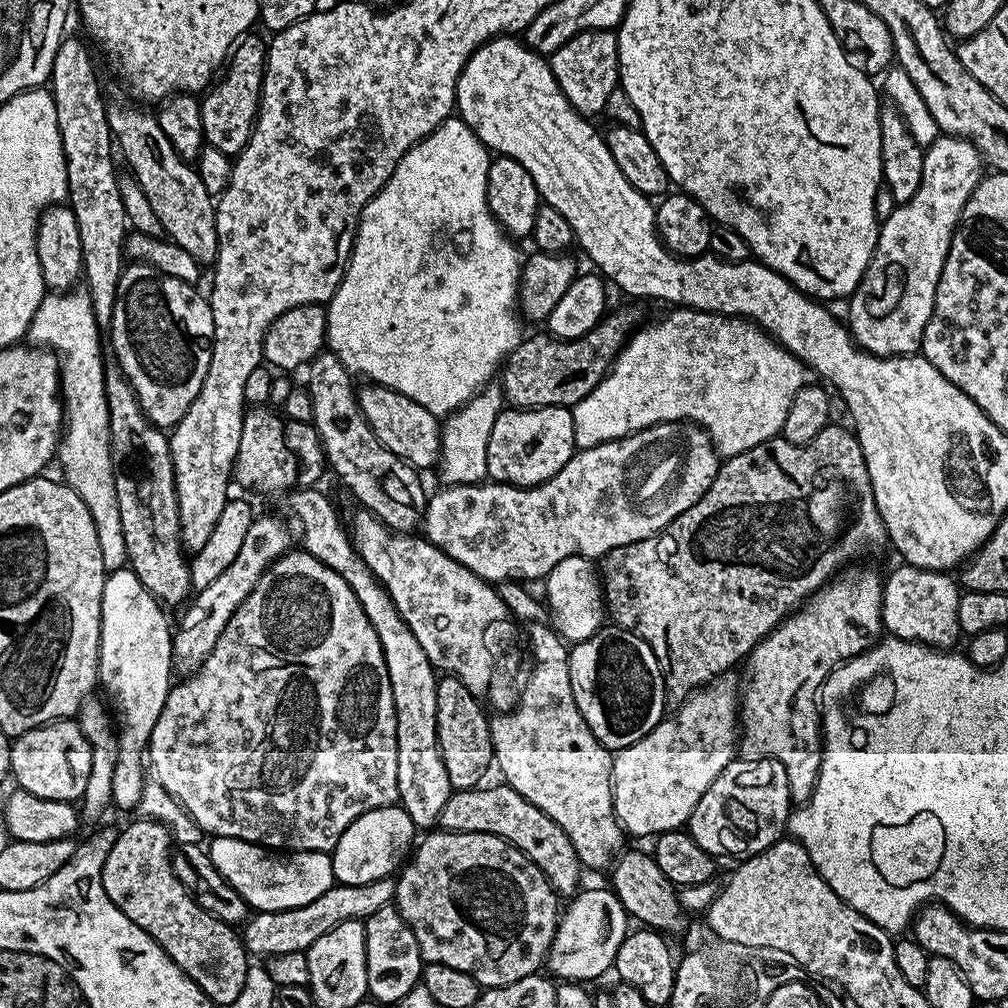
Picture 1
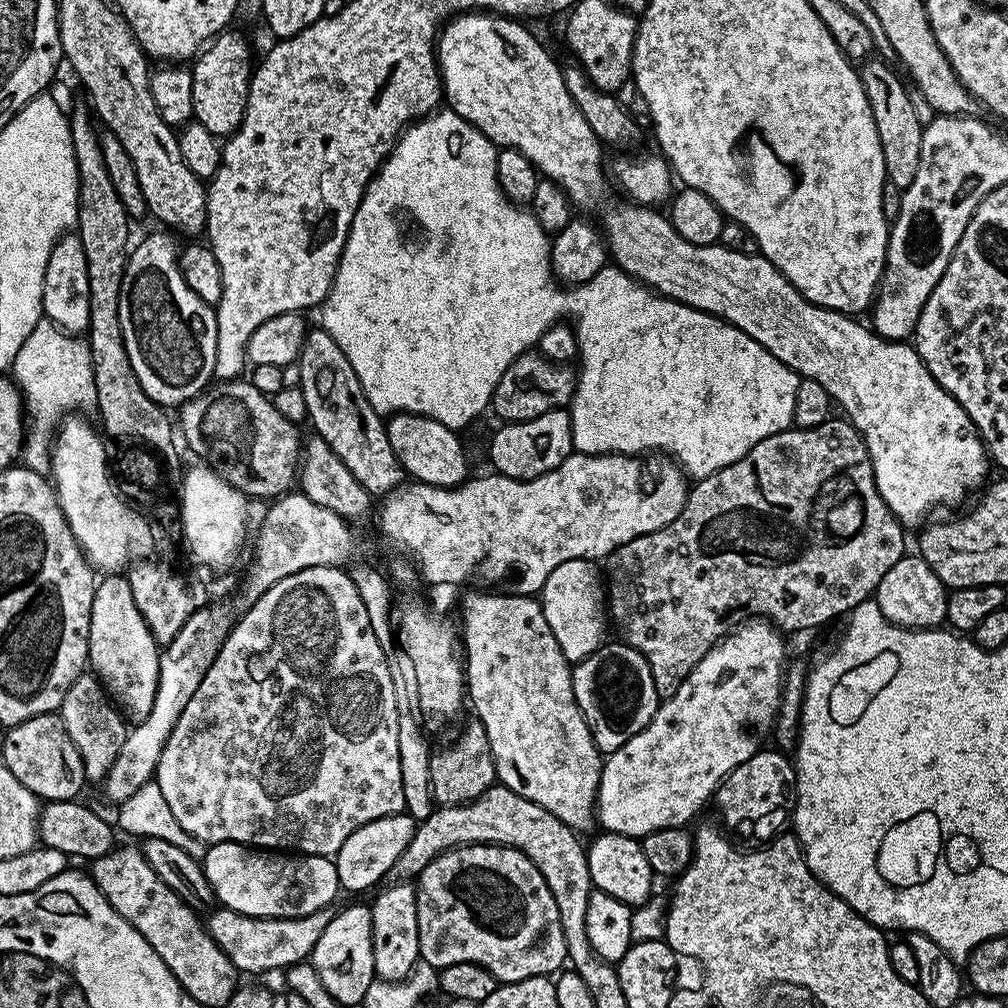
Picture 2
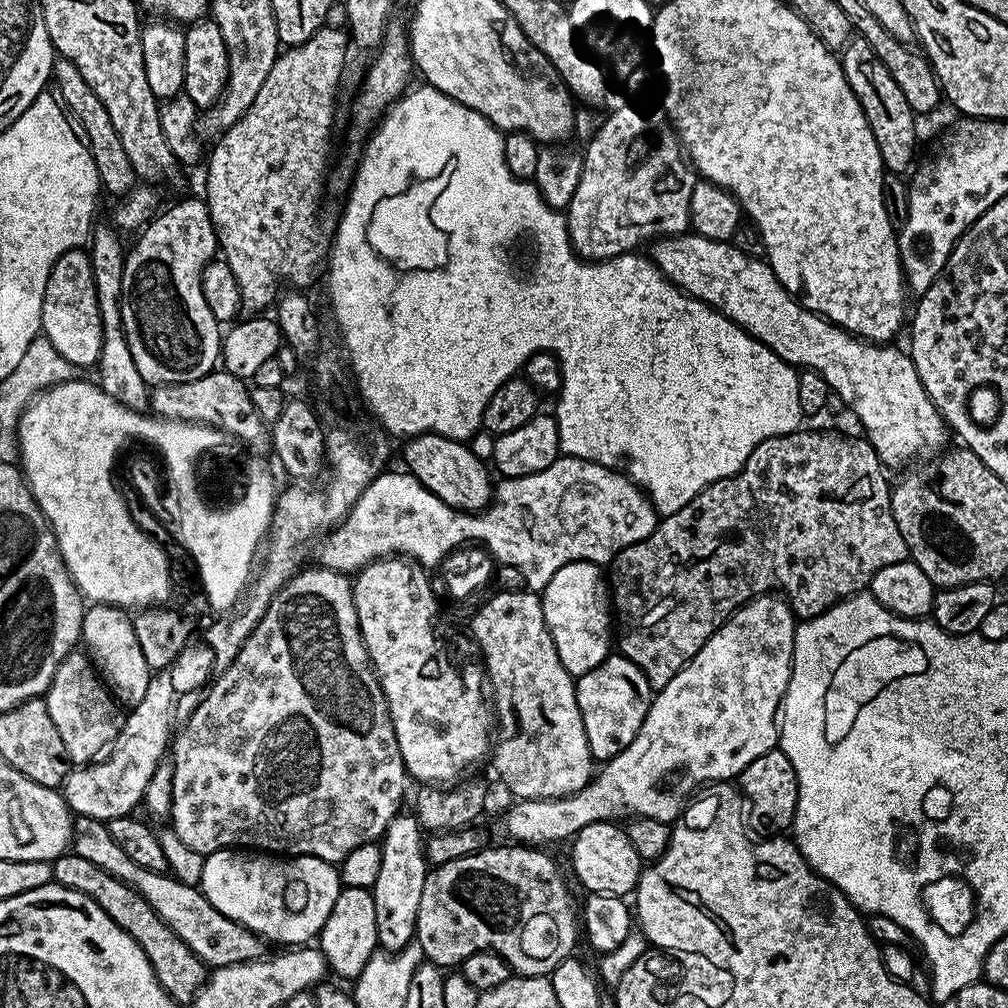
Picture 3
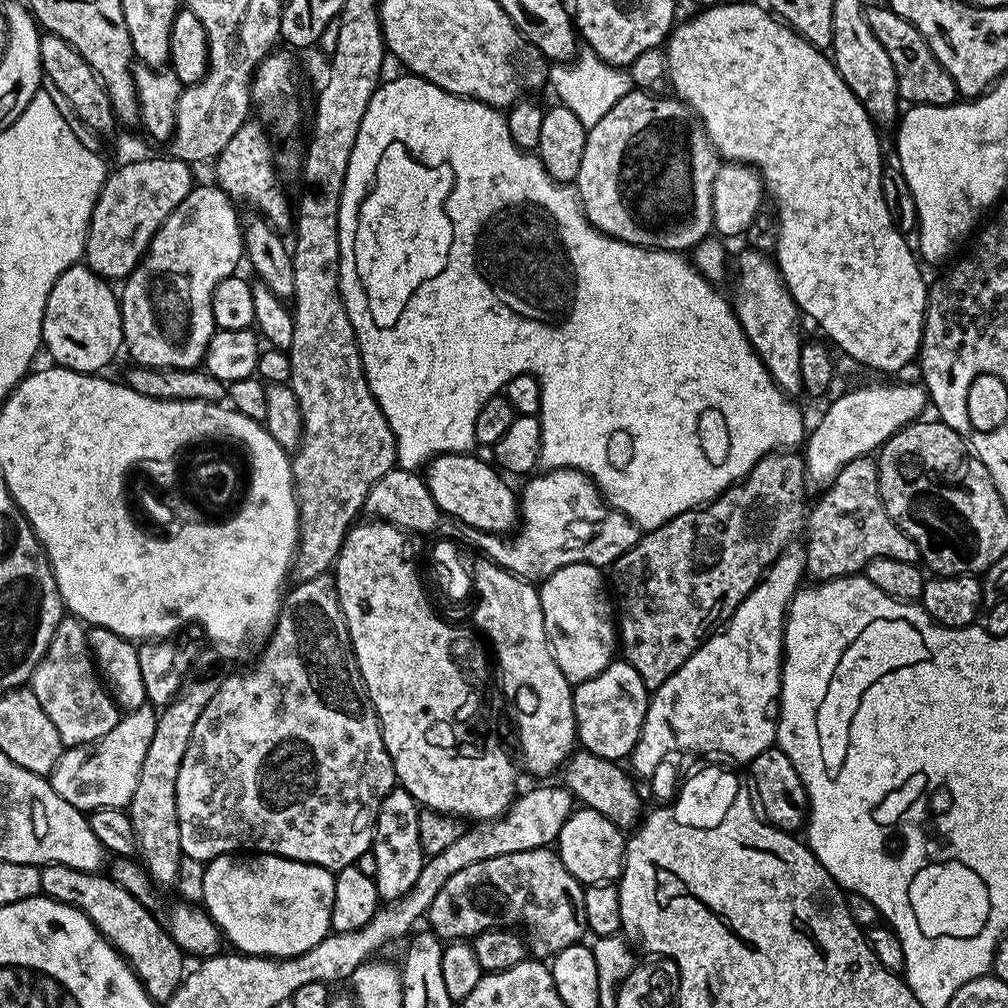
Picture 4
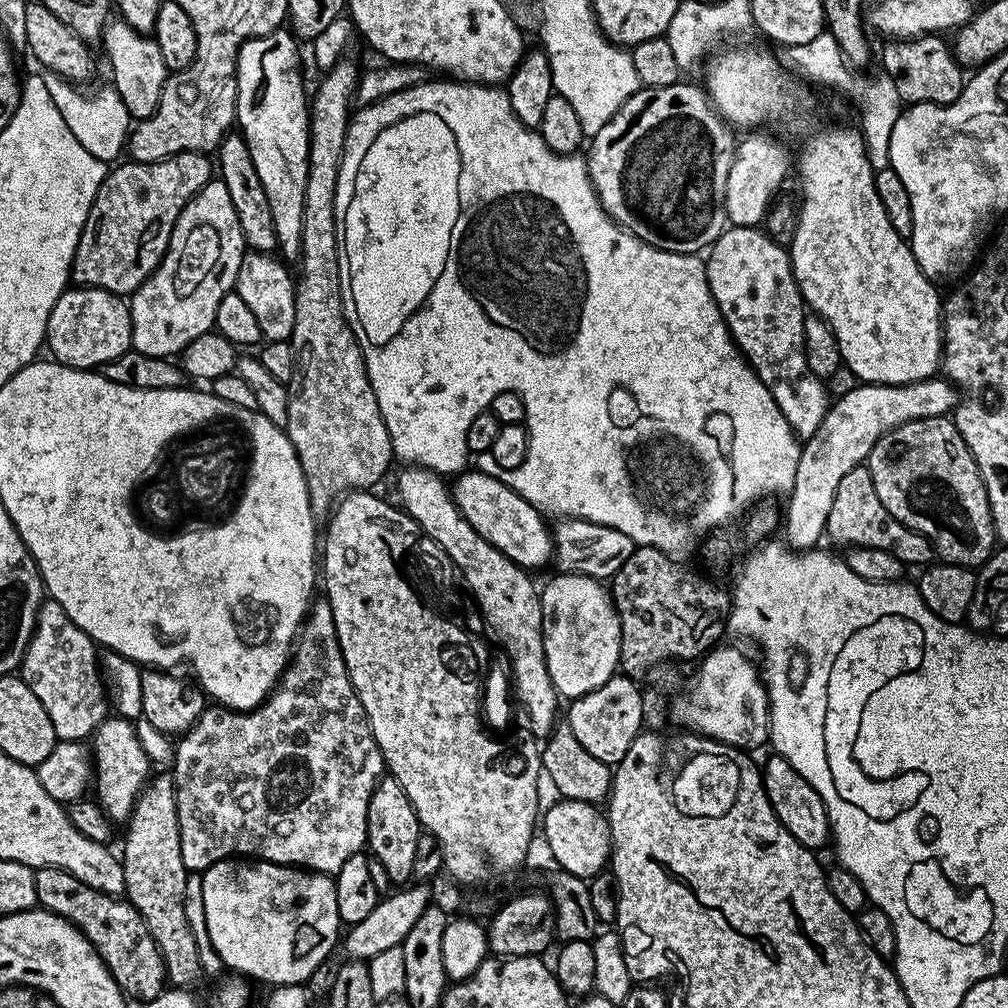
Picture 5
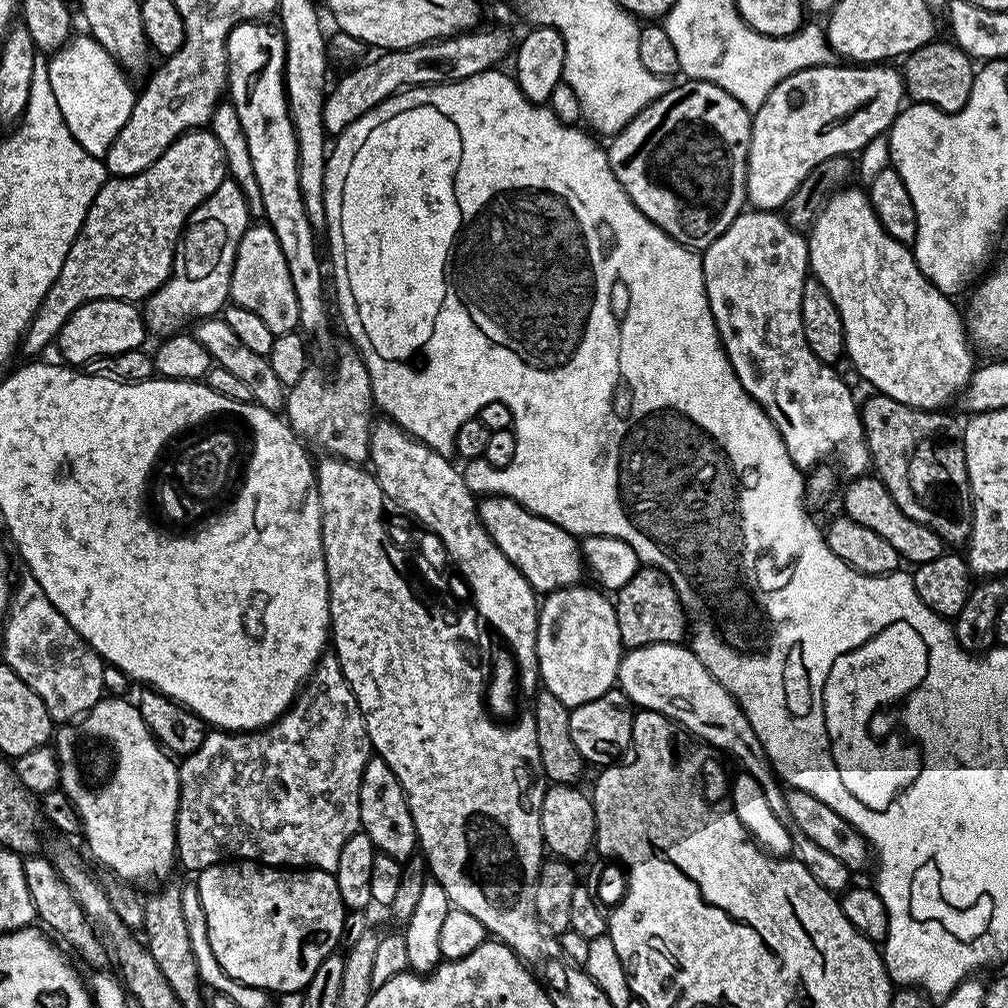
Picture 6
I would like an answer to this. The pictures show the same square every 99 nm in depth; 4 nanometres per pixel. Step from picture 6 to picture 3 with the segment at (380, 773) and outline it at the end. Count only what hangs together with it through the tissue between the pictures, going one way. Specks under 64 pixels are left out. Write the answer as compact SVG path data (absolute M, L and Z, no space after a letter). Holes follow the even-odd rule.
M397 814L386 826L379 841L381 866L377 880L370 887L374 898L374 922L376 923L376 943L383 951L400 953L406 945L416 939L418 922L418 902L422 902L422 886L430 864L425 859L426 836L415 815Z

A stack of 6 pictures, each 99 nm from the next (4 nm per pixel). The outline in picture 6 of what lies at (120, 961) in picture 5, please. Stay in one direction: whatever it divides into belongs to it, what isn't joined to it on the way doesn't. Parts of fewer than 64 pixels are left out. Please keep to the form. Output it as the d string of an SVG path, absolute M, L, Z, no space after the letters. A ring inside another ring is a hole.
M43 854L29 855L24 860L24 873L26 874L26 890L30 890L30 898L34 902L36 920L49 933L55 934L57 937L60 935L61 938L59 937L59 939L69 949L71 949L70 947L76 948L77 952L84 959L89 960L92 964L96 964L92 966L103 965L100 963L109 959L103 942L96 935L92 923L86 918L82 906L78 906L78 901L75 900L74 894L70 894L70 886L66 886L66 882L62 882L62 878L56 873L48 857Z

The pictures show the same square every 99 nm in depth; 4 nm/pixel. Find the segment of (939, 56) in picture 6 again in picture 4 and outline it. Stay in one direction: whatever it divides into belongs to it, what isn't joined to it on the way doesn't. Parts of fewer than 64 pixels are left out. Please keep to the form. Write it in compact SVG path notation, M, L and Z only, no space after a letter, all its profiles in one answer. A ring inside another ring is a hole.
M869 5L865 12L870 23L871 32L877 38L890 57L894 66L896 88L901 99L908 104L948 105L953 103L958 96L956 87L950 74L934 58L933 51L924 36L920 34L912 23L906 22L900 15L894 14L891 8L882 5Z

